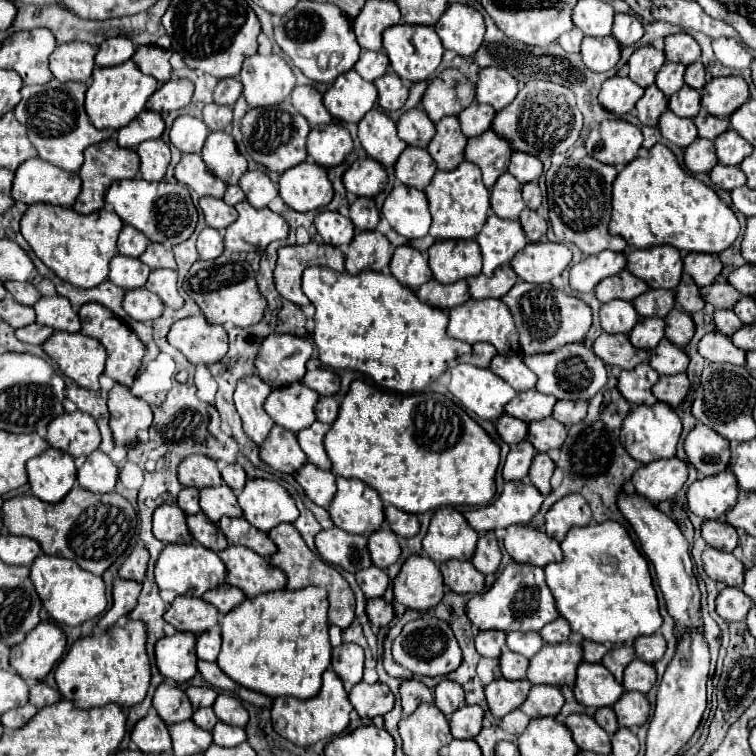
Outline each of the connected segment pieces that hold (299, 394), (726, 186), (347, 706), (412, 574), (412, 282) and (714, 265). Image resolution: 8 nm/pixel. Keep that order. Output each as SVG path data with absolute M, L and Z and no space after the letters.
M295 382L291 386L273 390L265 400L265 412L275 424L297 434L315 422L317 402L319 394L309 390L303 382Z
M717 164L713 170L711 170L711 182L717 186L717 188L723 188L723 190L733 190L737 186L743 186L747 182L743 170L739 166L725 166L725 164Z
M325 670L323 672L323 686L317 696L313 696L309 700L287 698L287 696L275 698L273 708L271 708L271 720L273 720L275 732L279 732L285 740L293 742L295 746L313 746L319 740L341 734L349 726L351 710L353 710L353 706L347 698L341 678L333 670Z
M409 556L393 580L395 600L405 608L425 612L443 598L443 578L427 556Z
M399 246L393 250L389 270L399 280L399 284L411 290L419 288L423 282L433 278L423 254L411 246Z
M689 252L683 256L685 272L695 280L697 286L709 286L721 274L723 264L719 256L715 254L701 254L701 252Z

